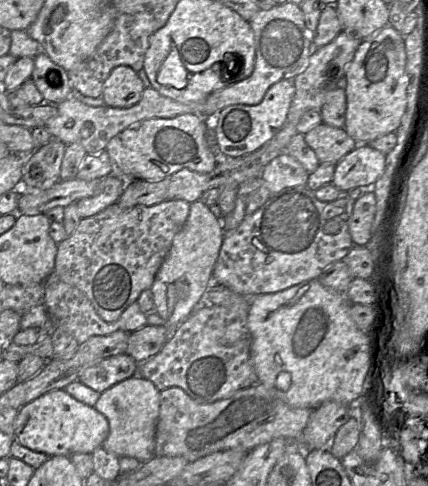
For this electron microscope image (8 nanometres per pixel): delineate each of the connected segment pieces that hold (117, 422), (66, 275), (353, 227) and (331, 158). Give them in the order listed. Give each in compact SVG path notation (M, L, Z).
M132 376L102 392L94 408L103 414L109 423L109 434L102 448L118 457L132 457L145 463L155 457L156 427L160 410L160 391L149 380Z
M167 199L151 206L122 209L114 203L93 216L81 218L75 231L58 243L54 273L82 291L104 321L116 321L142 291L151 289L174 236L187 220L190 204Z
M371 187L371 191L367 191L362 196L360 196L357 200L355 200L352 215L349 219L349 233L352 238L353 244L355 246L366 246L368 244L368 242L370 241L371 226L372 226L372 222L374 220L375 213L376 213L376 197L375 197L375 194L372 191L372 187Z
M324 122L305 133L304 139L322 164L336 165L357 146L357 142L344 128L333 127Z

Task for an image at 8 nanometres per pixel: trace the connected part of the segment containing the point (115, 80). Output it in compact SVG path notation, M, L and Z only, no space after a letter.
M117 66L105 80L101 98L106 106L130 108L140 101L144 89L136 71L129 66Z

